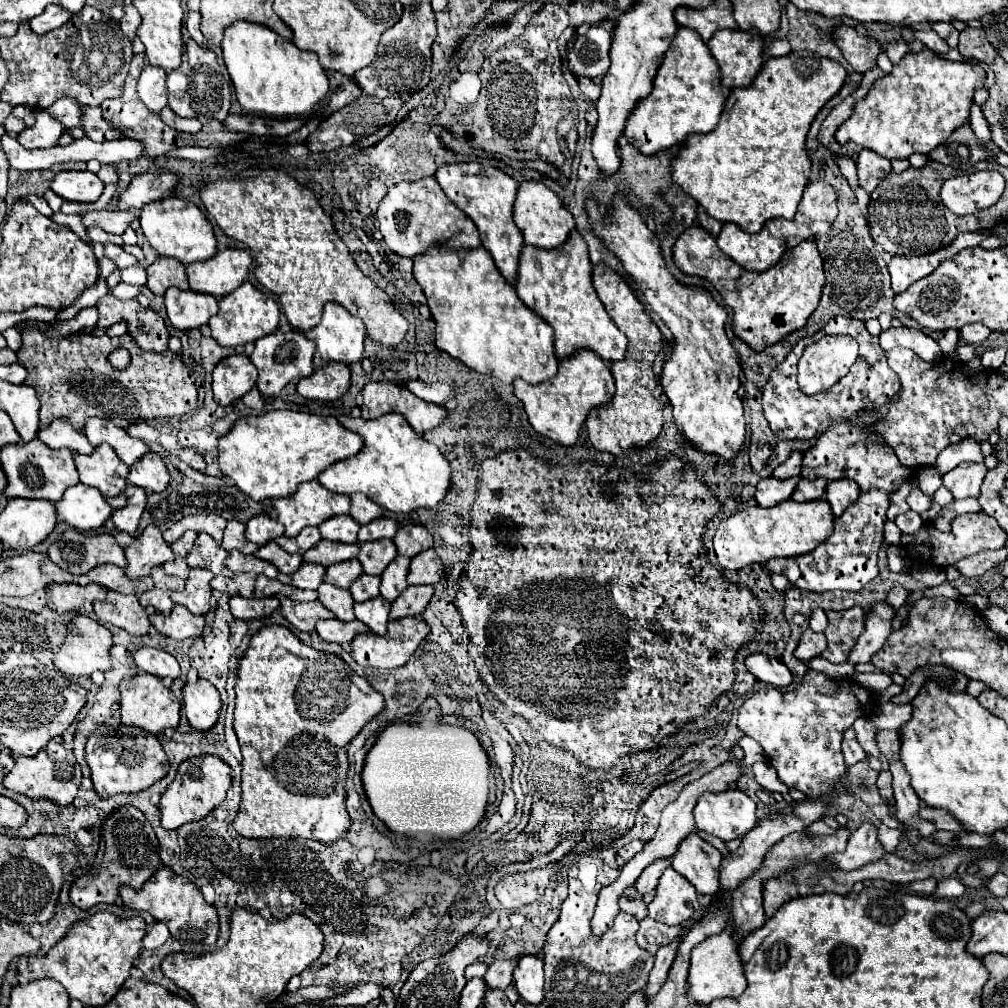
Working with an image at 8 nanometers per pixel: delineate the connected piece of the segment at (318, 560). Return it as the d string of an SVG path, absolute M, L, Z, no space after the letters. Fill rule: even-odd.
M320 540L314 548L310 548L304 554L304 562L314 562L314 564L322 564L322 566L330 566L330 564L338 564L338 562L346 562L356 558L360 552L358 544L340 544L340 542L330 542L330 540Z

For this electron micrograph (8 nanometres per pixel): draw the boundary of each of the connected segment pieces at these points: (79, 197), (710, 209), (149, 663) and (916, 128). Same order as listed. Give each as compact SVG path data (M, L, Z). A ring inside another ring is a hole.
M64 170L56 174L50 190L54 190L60 198L68 202L96 202L104 190L104 184L94 172Z
M810 50L768 58L748 88L734 88L726 98L718 126L708 134L694 134L684 140L682 150L670 160L672 182L692 196L712 218L734 222L744 232L760 232L770 218L794 218L810 176L810 158L804 150L806 134L818 110L842 88L846 70Z
M140 648L134 652L134 660L136 666L142 672L154 674L158 678L178 678L180 676L180 666L176 662L176 658L164 650L156 650L156 648Z
M932 50L906 54L902 62L892 68L890 74L872 84L870 92L854 106L852 116L838 126L834 138L840 146L844 146L846 142L856 142L858 146L868 148L886 160L906 160L910 154L928 154L968 120L974 90L984 84L984 78L986 72L980 66L940 60Z

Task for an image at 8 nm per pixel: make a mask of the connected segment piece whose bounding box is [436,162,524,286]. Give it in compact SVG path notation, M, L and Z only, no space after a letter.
M448 164L438 168L436 180L448 200L456 204L478 228L482 246L490 252L494 258L496 268L506 278L510 286L516 282L516 270L518 270L518 258L524 248L524 238L518 226L512 220L512 206L518 192L518 184L514 178L506 176L494 166L482 166L482 164Z

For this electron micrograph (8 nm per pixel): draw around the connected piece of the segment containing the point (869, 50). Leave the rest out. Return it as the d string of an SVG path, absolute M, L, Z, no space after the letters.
M836 26L834 32L834 42L840 48L842 56L848 60L848 64L856 70L856 72L866 72L870 68L876 66L876 56L882 52L880 44L874 38L868 36L860 36L856 32L856 28L852 26Z

